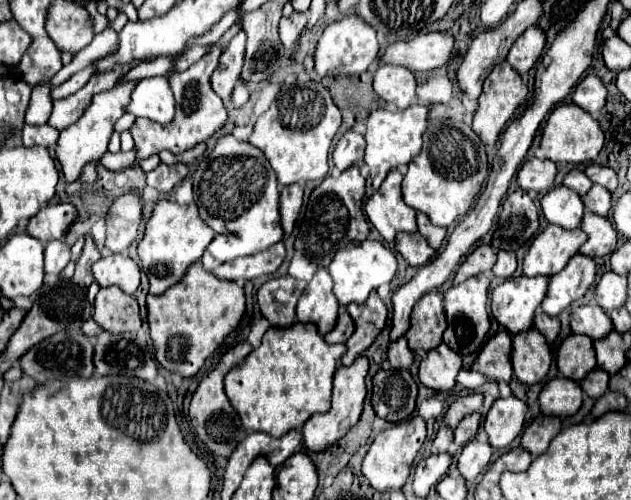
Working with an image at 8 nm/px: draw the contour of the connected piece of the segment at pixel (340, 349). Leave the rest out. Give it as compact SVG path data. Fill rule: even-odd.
M295 322L291 328L269 328L261 346L225 376L225 394L239 412L245 430L259 430L279 438L305 424L311 414L327 412L331 408L333 372L345 350L345 344L327 344L315 324L309 322Z

